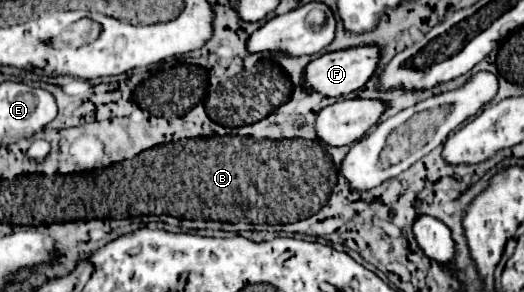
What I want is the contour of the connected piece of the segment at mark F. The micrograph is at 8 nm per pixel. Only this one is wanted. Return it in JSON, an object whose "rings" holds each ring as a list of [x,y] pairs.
{"rings":[[[356,47],[350,51],[326,53],[306,65],[304,75],[302,75],[302,87],[308,93],[318,93],[322,97],[338,99],[338,97],[344,97],[344,95],[364,87],[364,83],[372,77],[376,63],[378,63],[378,47]]]}

